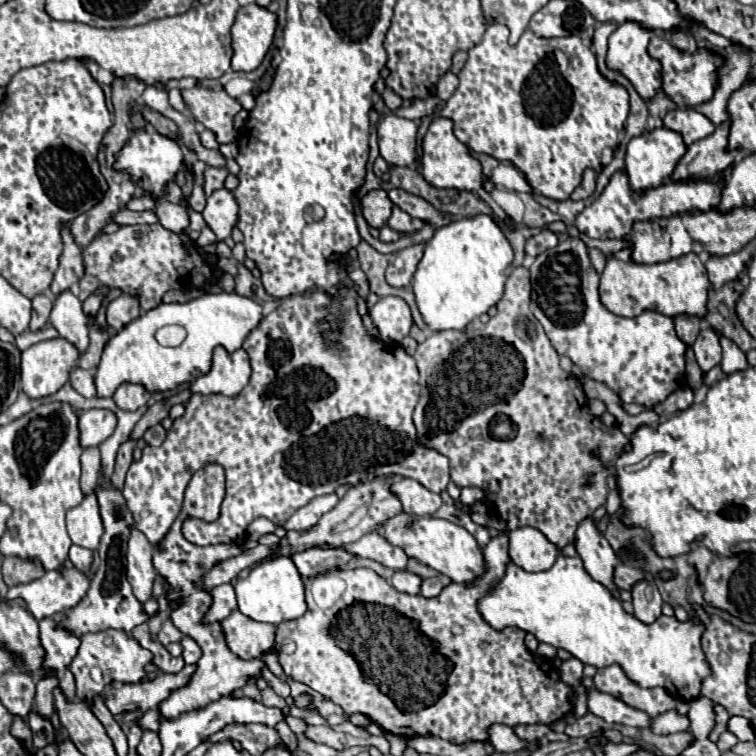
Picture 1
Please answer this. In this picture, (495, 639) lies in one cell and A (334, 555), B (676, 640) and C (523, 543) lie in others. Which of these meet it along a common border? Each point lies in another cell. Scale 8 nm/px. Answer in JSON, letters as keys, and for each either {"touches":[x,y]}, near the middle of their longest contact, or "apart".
{"A":{"touches":[326,572]},"B":{"touches":[484,618]},"C":{"touches":[508,547]}}

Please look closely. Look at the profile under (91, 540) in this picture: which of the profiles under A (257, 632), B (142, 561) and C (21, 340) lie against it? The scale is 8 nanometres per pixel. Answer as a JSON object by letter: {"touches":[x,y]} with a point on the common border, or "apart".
{"A":"apart","B":"apart","C":"apart"}

